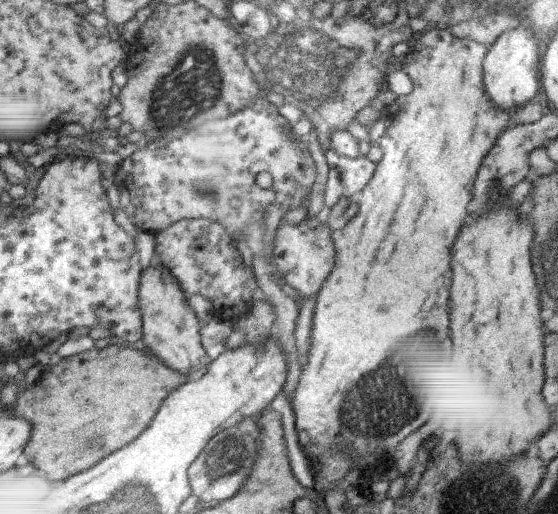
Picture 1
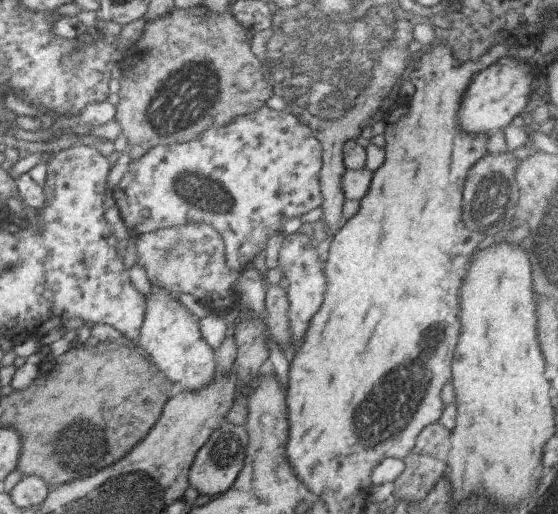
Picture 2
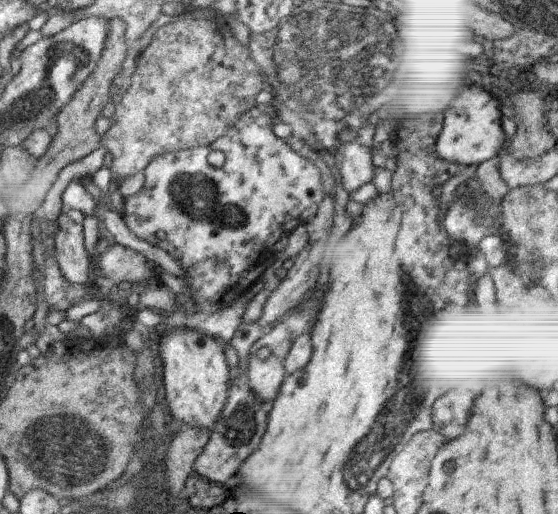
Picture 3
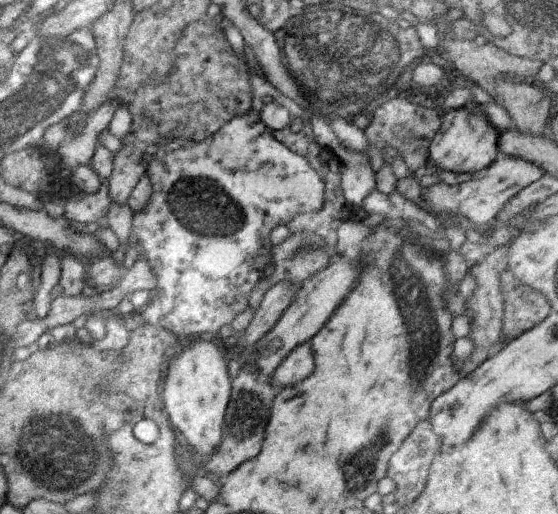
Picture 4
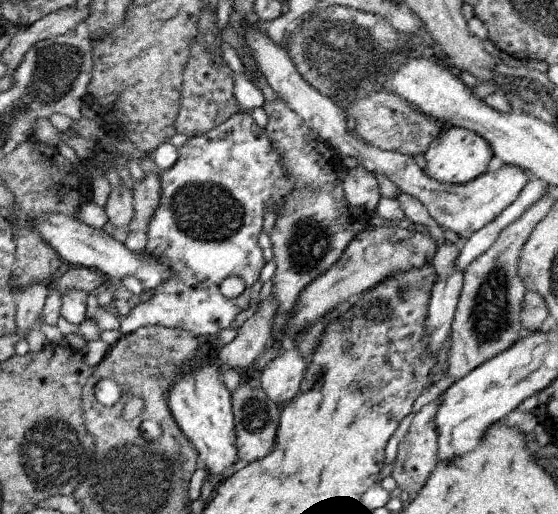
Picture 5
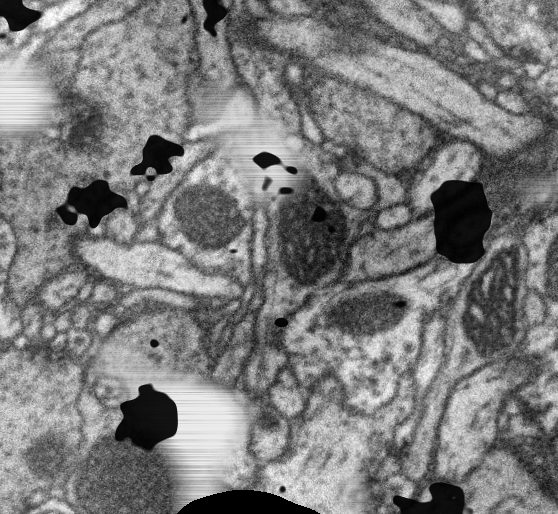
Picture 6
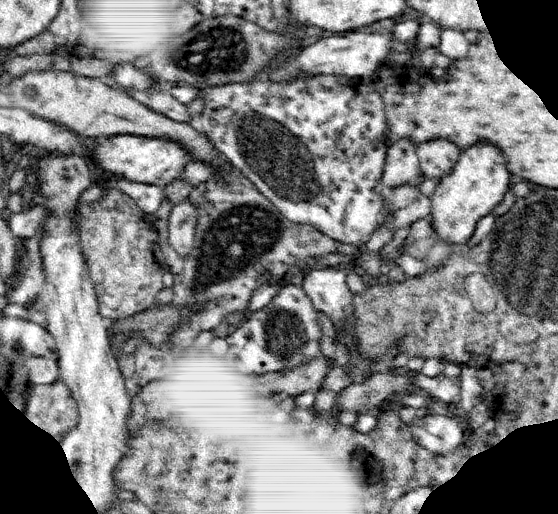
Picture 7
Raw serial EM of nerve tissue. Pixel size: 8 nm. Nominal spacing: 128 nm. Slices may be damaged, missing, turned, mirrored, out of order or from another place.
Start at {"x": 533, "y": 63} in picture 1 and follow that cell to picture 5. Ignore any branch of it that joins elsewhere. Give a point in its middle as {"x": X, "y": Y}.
{"x": 456, "y": 156}

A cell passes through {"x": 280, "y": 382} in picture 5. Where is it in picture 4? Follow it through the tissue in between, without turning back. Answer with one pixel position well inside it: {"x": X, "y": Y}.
{"x": 293, "y": 368}

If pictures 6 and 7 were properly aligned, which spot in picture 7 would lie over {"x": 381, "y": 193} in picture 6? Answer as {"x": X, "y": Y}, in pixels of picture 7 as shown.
{"x": 171, "y": 204}

